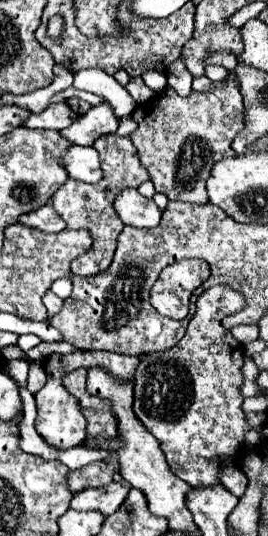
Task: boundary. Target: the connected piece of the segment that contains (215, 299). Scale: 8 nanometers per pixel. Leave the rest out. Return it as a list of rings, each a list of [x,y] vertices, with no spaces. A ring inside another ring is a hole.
[[[211,286],[197,298],[197,312],[191,318],[185,336],[177,346],[165,352],[147,354],[137,366],[135,374],[135,414],[143,426],[159,440],[161,450],[167,456],[171,470],[195,488],[219,486],[219,472],[237,466],[241,468],[241,456],[245,454],[245,434],[251,430],[241,408],[243,404],[243,346],[221,326],[221,318],[241,312],[245,300],[241,292],[231,286]]]

